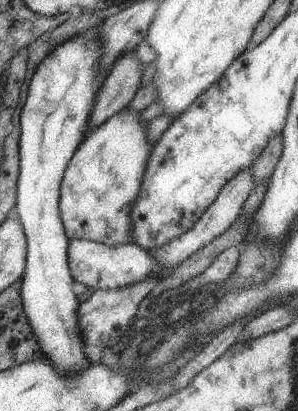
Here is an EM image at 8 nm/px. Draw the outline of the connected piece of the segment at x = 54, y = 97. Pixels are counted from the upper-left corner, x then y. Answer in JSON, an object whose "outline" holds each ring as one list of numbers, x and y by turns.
{"outline":[[94,28,84,37,77,37,74,40,68,40,65,44,60,44,60,47,53,49,50,55,44,58,35,76,32,76,27,102,21,112,19,139,21,162,17,183,16,212,27,239,27,258,21,296,26,315,38,338,38,345,47,357,47,362,69,375,82,371,90,362,85,359,84,344,81,342,81,333,77,324,77,309,80,303,74,294,75,280,67,260,70,239,63,226,59,197,64,172,74,152,86,138,87,121,91,115,97,91,104,80,104,76,97,68,101,49,95,36,96,29]]}

